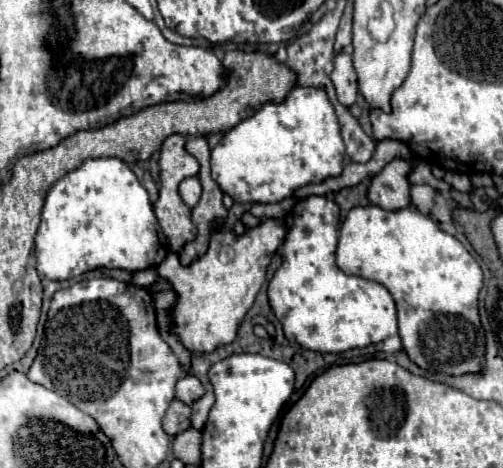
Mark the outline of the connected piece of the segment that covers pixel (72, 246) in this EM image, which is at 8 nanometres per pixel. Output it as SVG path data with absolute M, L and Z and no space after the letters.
M90 159L56 181L48 191L42 209L42 221L34 239L34 255L40 277L64 281L96 267L126 269L132 273L156 269L168 255L168 245L154 215L148 191L142 187L134 171L122 159Z

